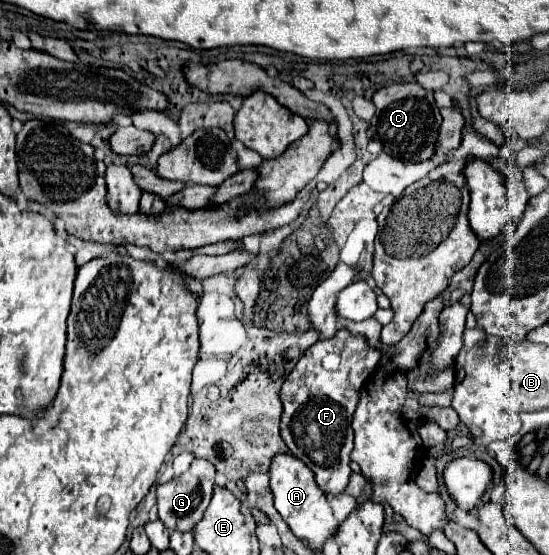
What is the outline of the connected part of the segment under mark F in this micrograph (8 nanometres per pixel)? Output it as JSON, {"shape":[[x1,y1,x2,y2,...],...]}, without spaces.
{"shape":[[341,329,331,339,321,339,315,345,311,345,295,369,287,375,287,381,281,389,281,401,283,401,283,415,281,415,281,437,285,439,287,447,293,455,297,455,309,469,315,473,317,485,323,489,323,493,329,493,333,497,341,495,349,483,351,477,351,451,353,451,353,413,359,405,359,389,367,381,371,373,375,373,377,363,381,359,381,353,375,351,365,343,363,337,351,335,347,329]]}

